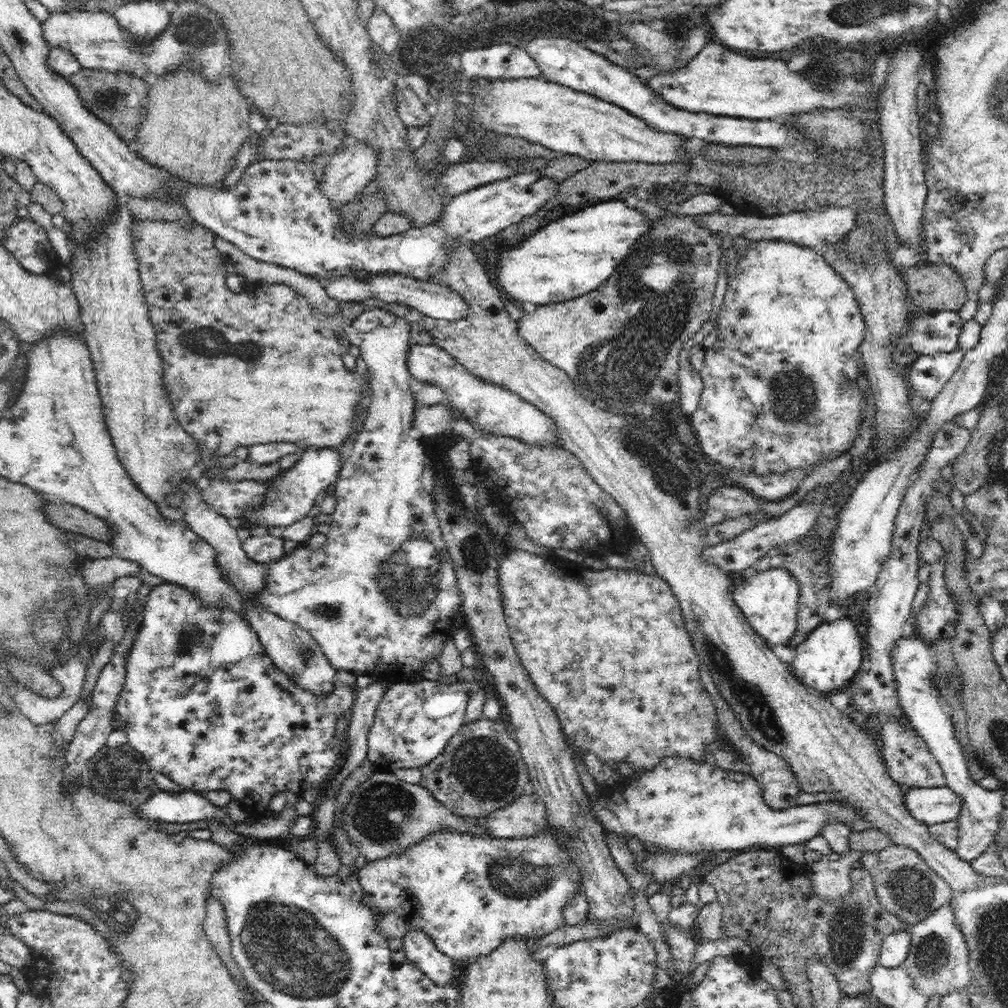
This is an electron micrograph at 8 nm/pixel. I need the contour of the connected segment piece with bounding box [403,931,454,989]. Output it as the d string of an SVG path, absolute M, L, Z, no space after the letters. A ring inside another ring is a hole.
M412 931L403 940L406 962L416 965L420 971L440 989L447 989L452 985L454 964L446 955L436 950L428 935L420 931Z

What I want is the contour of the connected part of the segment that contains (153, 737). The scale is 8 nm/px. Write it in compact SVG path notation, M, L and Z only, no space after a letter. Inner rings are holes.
M163 583L154 587L147 598L144 607L144 620L138 626L138 633L130 647L127 657L125 684L116 707L122 716L127 718L127 736L129 743L144 754L146 762L154 772L167 775L178 785L184 788L200 790L224 789L237 798L245 806L246 812L253 818L262 818L268 810L269 800L278 792L289 795L302 795L305 790L319 787L336 770L336 762L342 758L340 741L334 738L336 721L349 714L354 704L354 694L349 688L336 688L332 696L325 699L316 699L298 684L295 684L284 674L268 656L264 645L261 643L257 632L250 625L245 616L239 616L234 612L211 612L200 607L198 599L192 597L188 591L176 584Z

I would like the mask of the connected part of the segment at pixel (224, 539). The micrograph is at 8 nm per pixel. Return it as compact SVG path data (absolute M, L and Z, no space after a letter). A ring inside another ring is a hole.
M186 482L184 489L186 491L186 498L182 504L185 510L185 523L194 532L197 532L202 538L212 544L216 551L220 553L220 565L224 567L224 571L230 573L234 585L243 592L258 591L265 582L265 568L264 564L255 562L248 557L244 551L243 544L240 541L239 533L233 521L226 516L218 514L216 511L206 507L206 503L200 499L200 493L197 492L199 485L194 486L192 483Z

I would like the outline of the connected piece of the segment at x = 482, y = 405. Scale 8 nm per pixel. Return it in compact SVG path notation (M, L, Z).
M416 344L411 347L409 369L414 380L441 388L448 406L463 412L475 426L540 449L565 449L560 440L558 425L550 416L535 404L512 392L511 388L476 376L463 364L458 363L447 350L436 345Z

